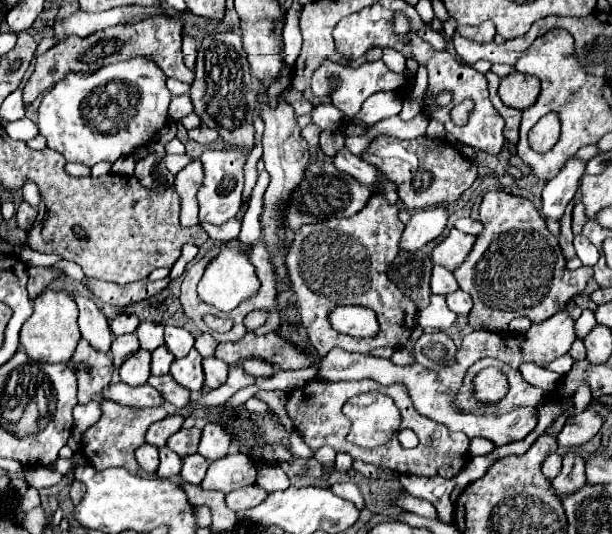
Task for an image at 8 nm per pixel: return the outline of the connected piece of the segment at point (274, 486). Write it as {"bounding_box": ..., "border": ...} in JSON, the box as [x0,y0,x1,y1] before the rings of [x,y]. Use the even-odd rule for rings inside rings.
{"bounding_box":[257,463,289,493],"border":[[[261,463],[261,465],[259,465],[259,469],[263,469],[263,471],[257,471],[257,485],[261,489],[271,493],[271,491],[277,491],[277,489],[289,487],[289,477],[285,475],[285,471],[279,465],[275,465],[275,463]],[[261,465],[271,465],[271,467],[261,467]]]}

